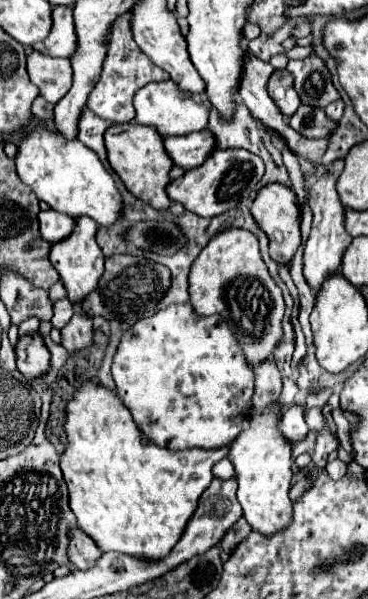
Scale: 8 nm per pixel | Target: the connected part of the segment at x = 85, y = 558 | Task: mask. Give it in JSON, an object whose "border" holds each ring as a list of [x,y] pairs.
{"border":[[[71,527],[67,557],[75,569],[89,569],[95,565],[97,557],[101,557],[101,551],[89,535],[85,535],[79,527]]]}

